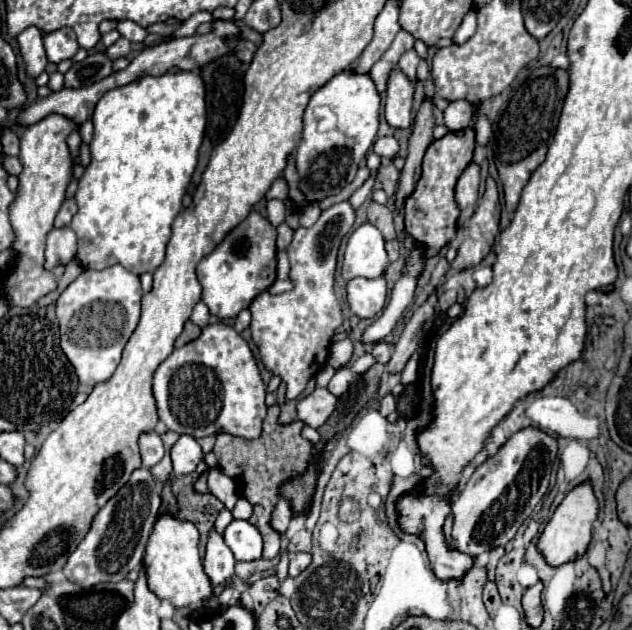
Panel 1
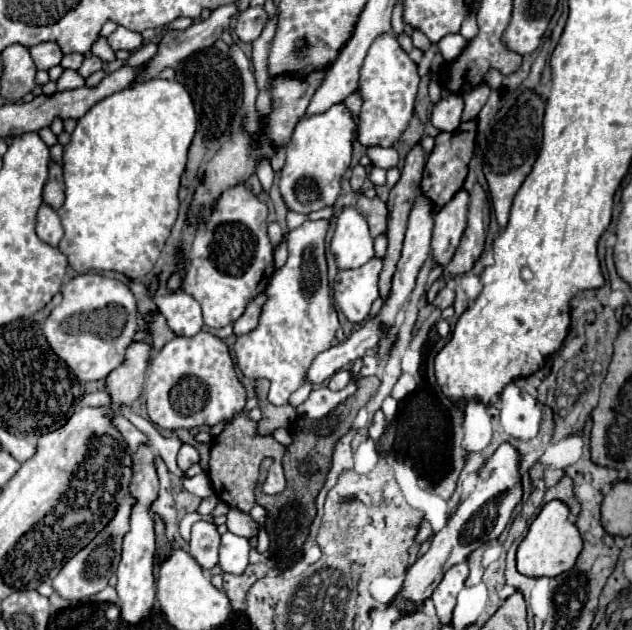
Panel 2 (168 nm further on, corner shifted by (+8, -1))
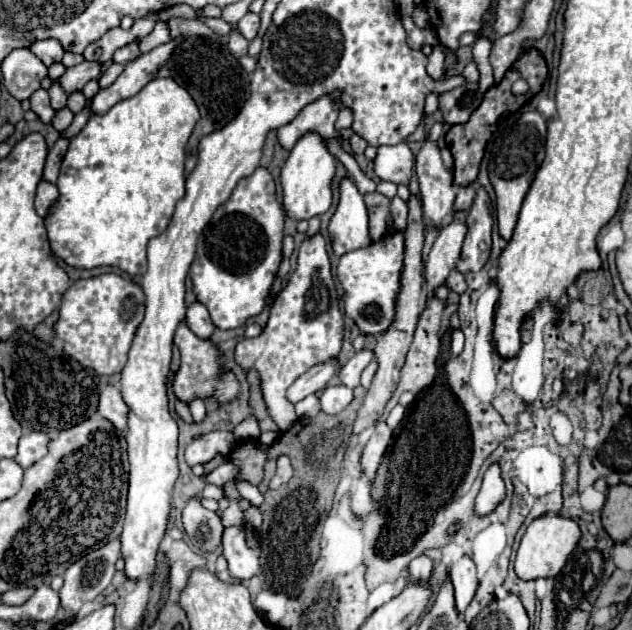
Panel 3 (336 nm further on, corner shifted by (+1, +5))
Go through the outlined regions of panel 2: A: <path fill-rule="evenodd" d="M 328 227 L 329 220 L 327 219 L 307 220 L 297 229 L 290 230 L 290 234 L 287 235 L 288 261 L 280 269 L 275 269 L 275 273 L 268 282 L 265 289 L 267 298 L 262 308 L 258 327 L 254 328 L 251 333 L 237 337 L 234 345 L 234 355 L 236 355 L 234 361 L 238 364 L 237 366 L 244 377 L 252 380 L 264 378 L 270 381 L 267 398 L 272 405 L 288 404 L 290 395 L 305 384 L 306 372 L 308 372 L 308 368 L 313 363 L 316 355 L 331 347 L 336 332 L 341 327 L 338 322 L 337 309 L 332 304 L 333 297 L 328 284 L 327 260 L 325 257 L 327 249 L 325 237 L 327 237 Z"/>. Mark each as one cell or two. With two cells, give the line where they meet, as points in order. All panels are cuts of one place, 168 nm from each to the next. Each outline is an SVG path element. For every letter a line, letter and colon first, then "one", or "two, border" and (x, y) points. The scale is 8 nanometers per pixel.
A: one

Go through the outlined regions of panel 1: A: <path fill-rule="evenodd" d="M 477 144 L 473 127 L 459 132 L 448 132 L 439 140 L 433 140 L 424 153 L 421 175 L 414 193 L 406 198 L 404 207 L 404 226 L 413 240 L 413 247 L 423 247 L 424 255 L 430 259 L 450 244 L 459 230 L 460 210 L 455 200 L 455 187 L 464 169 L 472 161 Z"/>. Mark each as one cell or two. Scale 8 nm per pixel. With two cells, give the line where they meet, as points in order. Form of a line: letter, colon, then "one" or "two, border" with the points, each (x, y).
A: one

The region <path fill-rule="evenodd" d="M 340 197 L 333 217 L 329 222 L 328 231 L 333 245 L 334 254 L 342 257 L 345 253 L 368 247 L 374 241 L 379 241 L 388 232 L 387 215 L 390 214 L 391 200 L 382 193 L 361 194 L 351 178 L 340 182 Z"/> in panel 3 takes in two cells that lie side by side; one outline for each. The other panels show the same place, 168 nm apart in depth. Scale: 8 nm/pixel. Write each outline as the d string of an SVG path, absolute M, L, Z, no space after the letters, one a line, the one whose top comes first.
M351 178L340 182L340 191L339 205L328 227L332 250L339 258L372 243L364 194L357 190Z
M375 190L364 194L364 201L368 210L371 240L379 241L388 232L387 215L390 214L391 200Z

